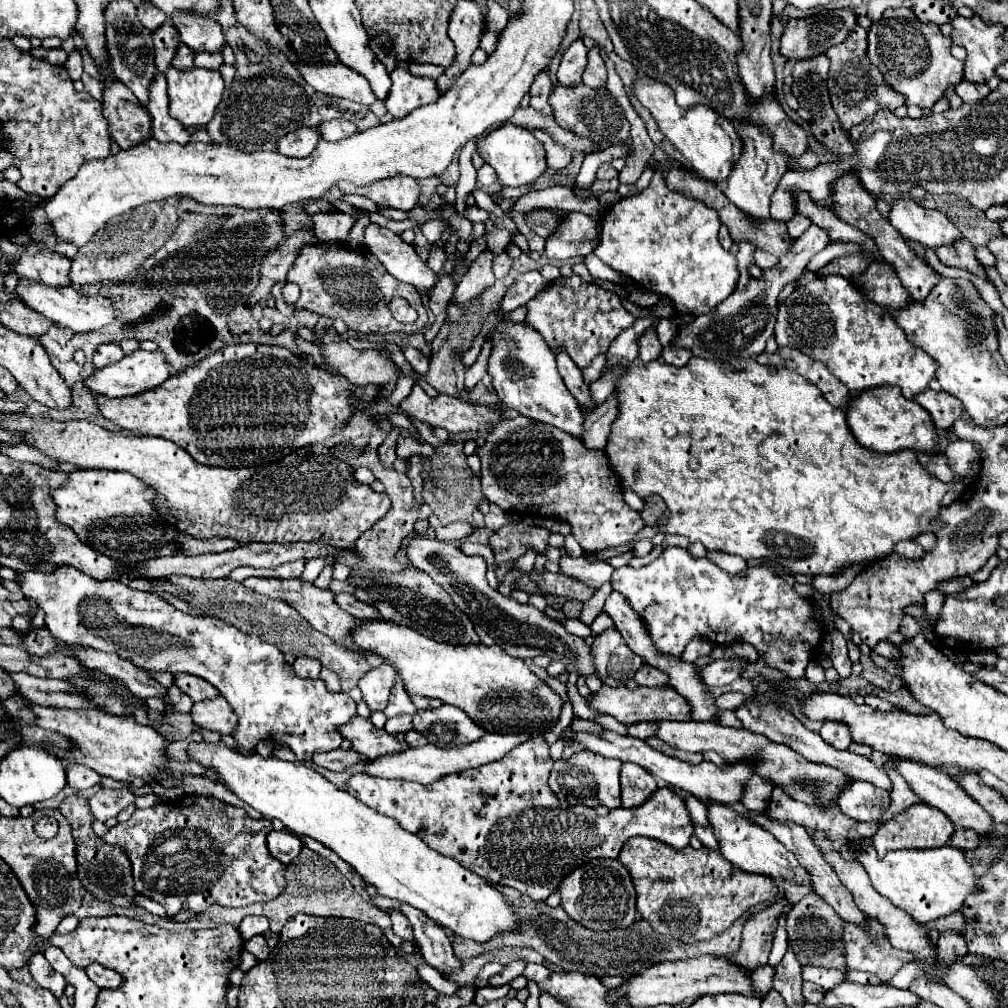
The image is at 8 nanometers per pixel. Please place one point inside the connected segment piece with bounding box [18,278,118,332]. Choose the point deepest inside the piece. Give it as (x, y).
(65, 306)

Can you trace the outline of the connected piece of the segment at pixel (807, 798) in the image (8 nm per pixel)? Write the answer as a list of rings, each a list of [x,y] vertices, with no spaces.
[[[656,720],[654,724],[658,726],[654,736],[666,744],[678,748],[678,750],[686,750],[686,752],[714,750],[728,762],[734,762],[740,758],[756,758],[758,760],[756,774],[760,774],[762,778],[770,778],[778,786],[784,786],[784,790],[788,794],[792,794],[792,798],[798,798],[802,802],[830,802],[830,800],[834,800],[838,786],[848,778],[844,772],[840,772],[836,768],[808,762],[804,756],[794,752],[790,746],[776,744],[776,742],[768,740],[766,736],[754,734],[746,728],[726,728],[720,724],[696,722],[696,720],[690,720],[690,722]]]

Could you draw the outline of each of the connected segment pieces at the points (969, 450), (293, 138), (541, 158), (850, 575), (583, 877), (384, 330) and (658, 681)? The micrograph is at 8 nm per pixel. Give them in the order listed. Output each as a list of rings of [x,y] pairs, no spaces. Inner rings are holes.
[[[956,440],[956,442],[948,442],[946,446],[946,456],[952,464],[952,468],[956,468],[956,472],[964,478],[970,470],[970,462],[974,458],[978,458],[978,454],[974,452],[974,444],[966,442],[966,440]]]
[[[304,128],[304,130],[296,130],[290,132],[286,136],[282,136],[278,140],[276,150],[282,152],[284,156],[290,158],[306,158],[308,154],[314,152],[316,144],[320,142],[320,130],[318,128]]]
[[[502,124],[490,134],[476,138],[476,152],[484,158],[486,164],[490,164],[496,170],[498,180],[504,186],[522,186],[534,182],[548,170],[542,142],[538,142],[526,128],[520,128],[516,124]]]
[[[846,570],[846,574],[842,574],[842,578],[814,578],[812,588],[820,594],[842,592],[842,588],[846,588],[854,580],[856,574],[858,574],[856,570]]]
[[[618,860],[586,862],[586,866],[576,868],[562,880],[558,892],[562,896],[560,906],[564,908],[564,912],[588,930],[606,932],[628,928],[636,920],[636,890],[632,886],[628,870]]]
[[[324,242],[314,246],[304,246],[290,268],[284,282],[274,284],[272,296],[276,300],[276,310],[284,316],[290,316],[294,310],[304,308],[310,312],[316,312],[320,316],[328,318],[342,318],[346,326],[360,334],[390,334],[390,332],[422,332],[428,324],[428,314],[422,304],[422,296],[418,296],[418,290],[410,284],[398,282],[394,276],[390,276],[384,266],[366,250],[366,246],[350,248],[344,242]],[[286,284],[298,284],[300,286],[300,298],[296,304],[286,304],[282,296],[282,288]],[[392,298],[406,298],[410,306],[418,312],[418,320],[414,324],[400,324],[390,314],[390,300]]]
[[[644,664],[638,672],[636,672],[636,682],[638,686],[648,686],[648,688],[660,688],[668,684],[668,676],[648,664]]]

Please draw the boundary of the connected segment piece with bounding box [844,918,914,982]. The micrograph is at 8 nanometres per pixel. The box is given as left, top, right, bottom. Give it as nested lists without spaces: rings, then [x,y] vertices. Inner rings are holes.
[[[866,918],[864,926],[846,922],[846,966],[850,970],[874,972],[882,982],[908,964],[914,954],[898,950],[886,938],[884,926],[876,918]],[[868,928],[868,930],[866,930]]]

